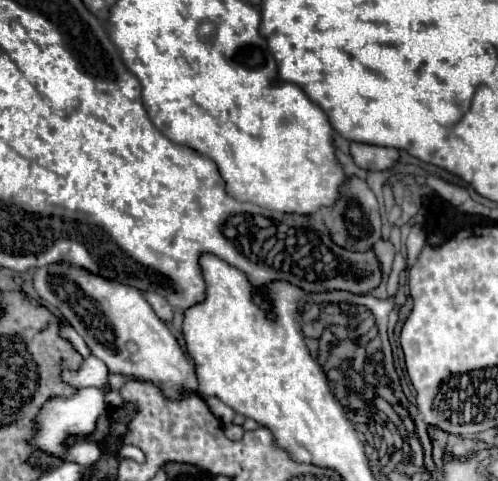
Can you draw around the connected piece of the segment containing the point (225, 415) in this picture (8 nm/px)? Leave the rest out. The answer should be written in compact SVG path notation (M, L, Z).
M200 396L200 398L208 404L210 412L214 412L214 416L218 416L218 420L222 420L224 424L230 424L230 422L232 422L232 418L234 418L234 410L232 410L228 404L224 404L222 400L218 400L216 396L212 396L212 398L208 398L208 396Z

